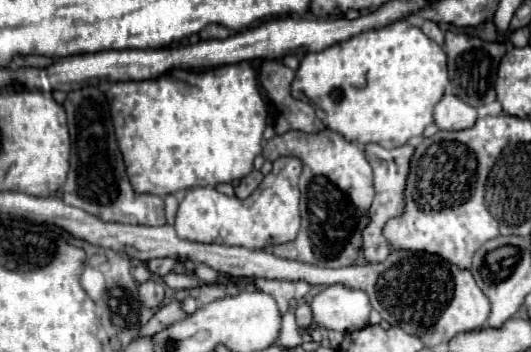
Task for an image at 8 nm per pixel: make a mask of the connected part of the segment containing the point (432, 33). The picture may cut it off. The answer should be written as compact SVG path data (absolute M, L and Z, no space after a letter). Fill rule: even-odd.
M423 21L421 29L423 29L423 33L425 33L429 39L433 39L437 45L443 45L445 33L441 31L441 27L439 27L435 21Z

